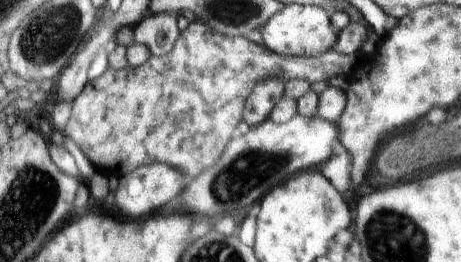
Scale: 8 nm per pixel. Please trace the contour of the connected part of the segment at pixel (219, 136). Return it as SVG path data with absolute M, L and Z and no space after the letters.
M189 23L188 27L186 27L185 31L180 32L178 39L176 39L176 43L174 43L174 47L172 47L172 51L170 53L166 53L166 55L151 55L148 58L148 61L144 63L144 65L140 65L140 67L130 67L126 66L124 69L118 71L112 71L112 69L108 68L103 75L100 75L98 79L92 79L92 81L88 81L86 83L86 87L82 89L82 93L76 99L74 99L72 103L72 111L70 118L68 119L68 123L66 123L65 133L80 147L82 153L88 157L91 161L92 165L98 171L98 167L100 167L101 173L105 175L110 175L116 171L116 175L126 175L130 173L132 169L136 169L136 167L140 167L140 165L144 165L144 161L146 161L146 165L148 163L166 163L166 165L172 165L172 167L176 167L176 169L180 169L180 171L184 171L186 175L190 175L190 177L196 177L198 173L202 173L204 169L208 169L208 167L212 167L220 159L220 155L224 153L224 149L228 147L228 143L230 143L230 139L232 139L237 134L237 128L239 123L243 120L242 111L244 111L244 103L246 103L246 99L248 99L248 95L252 93L252 89L254 89L254 85L256 83L260 83L260 81L266 81L266 79L270 79L270 77L278 77L278 79L282 79L284 83L288 83L288 81L292 81L292 79L303 79L304 81L308 81L308 83L316 83L316 81L328 81L331 77L347 76L353 62L356 58L359 57L360 54L354 55L344 55L341 53L336 53L336 51L328 50L324 53L316 57L292 57L286 55L280 55L278 53L274 53L274 51L270 51L266 47L260 47L260 45L256 45L253 41L250 41L247 37L236 35L236 37L228 37L228 35L220 35L220 33L216 33L216 31L212 31L210 27L206 27L206 25L200 25L200 23Z

